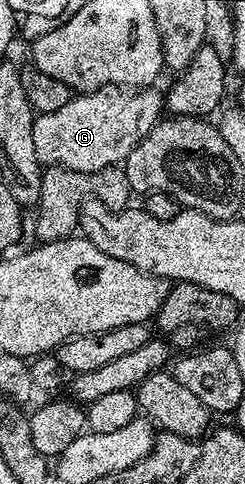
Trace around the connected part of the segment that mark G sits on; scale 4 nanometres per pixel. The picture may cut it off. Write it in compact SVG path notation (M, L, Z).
M120 86L97 88L94 92L74 95L73 100L60 110L40 113L33 121L35 154L41 159L42 165L68 168L71 172L98 172L120 165L162 119L163 96L160 91L153 91L157 90L149 86L140 90L126 90Z

